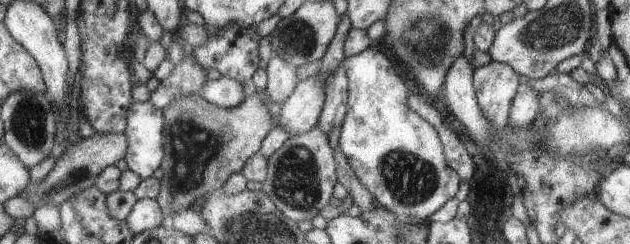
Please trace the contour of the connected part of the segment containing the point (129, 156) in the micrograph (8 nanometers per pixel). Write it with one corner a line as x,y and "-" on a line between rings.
149,101
130,102
123,131
127,143
123,159
127,169
136,173
140,179
150,178
161,167
163,125
162,110
157,110

